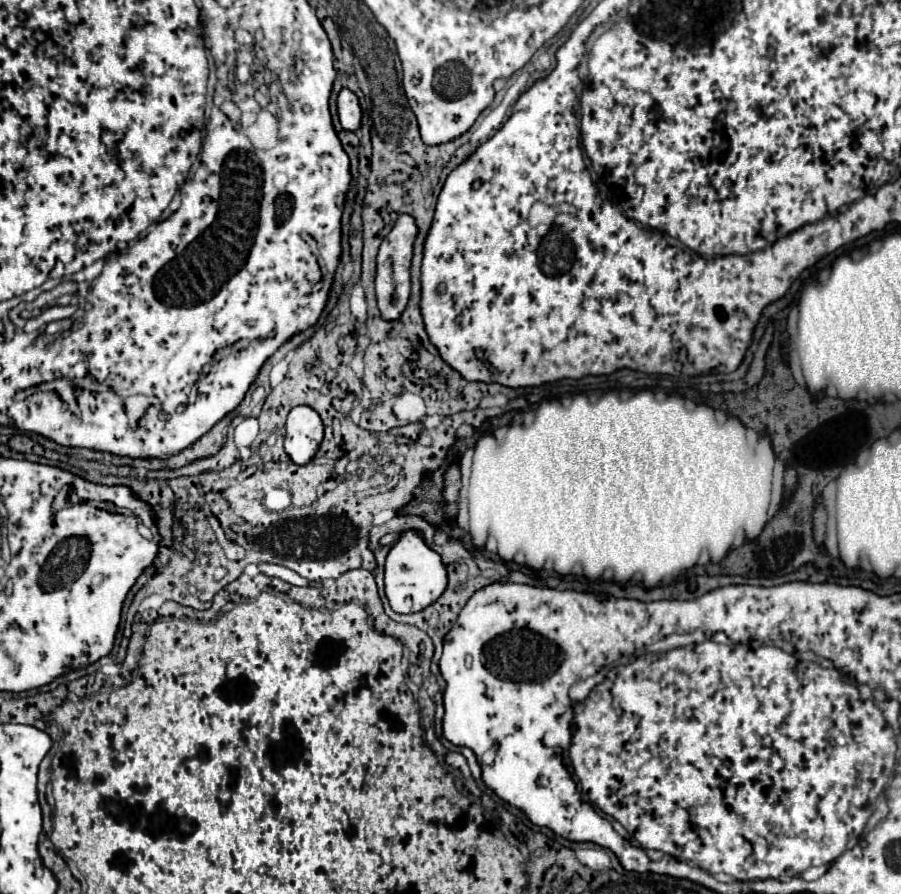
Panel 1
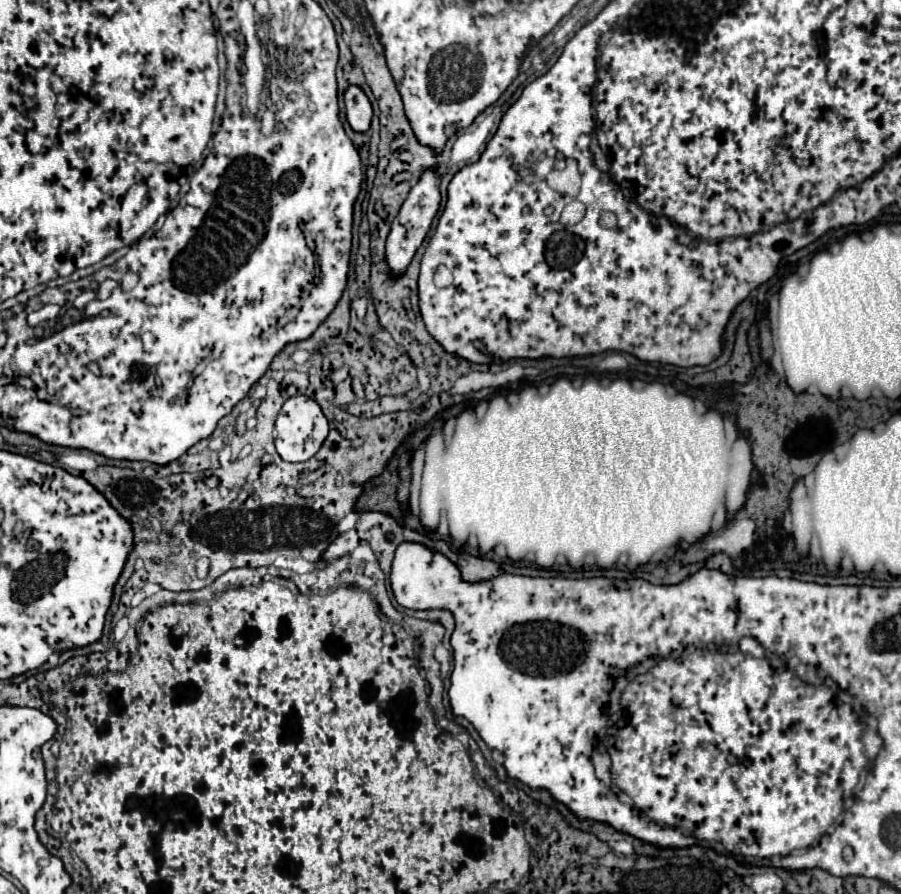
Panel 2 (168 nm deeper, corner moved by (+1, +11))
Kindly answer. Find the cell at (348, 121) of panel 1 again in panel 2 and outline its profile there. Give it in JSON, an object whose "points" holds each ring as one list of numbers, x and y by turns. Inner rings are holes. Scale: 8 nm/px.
{"points":[[349,86,345,92,347,122,355,132,367,132,373,120,373,108,365,92,357,86]]}

